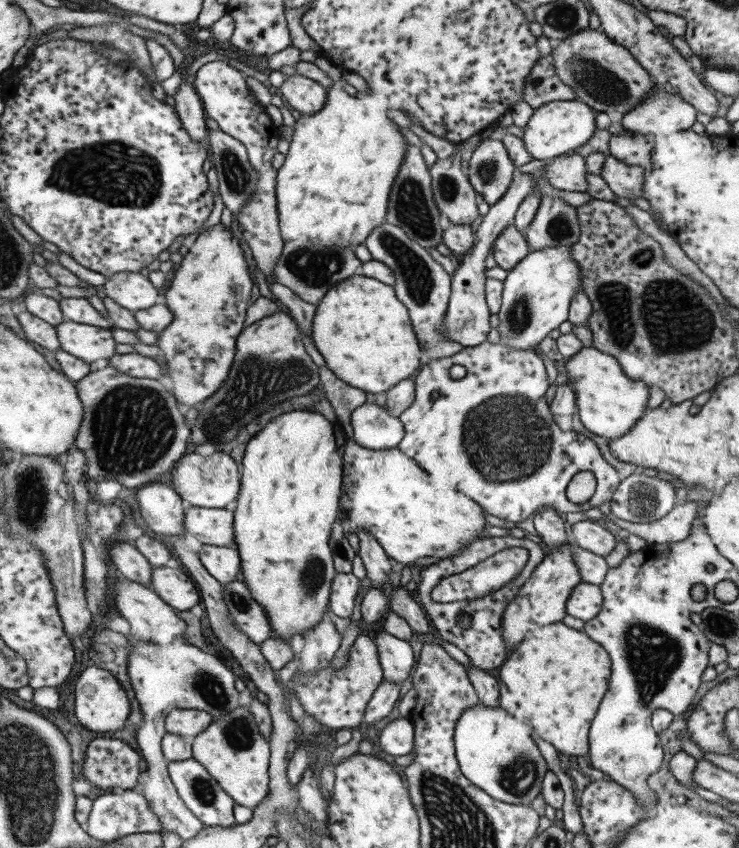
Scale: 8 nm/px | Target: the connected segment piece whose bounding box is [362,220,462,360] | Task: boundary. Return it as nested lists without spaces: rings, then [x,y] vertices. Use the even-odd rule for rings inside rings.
[[[383,221],[379,226],[372,227],[371,232],[365,237],[362,244],[370,252],[371,258],[382,262],[393,273],[393,292],[397,296],[397,300],[407,308],[409,318],[411,318],[411,326],[415,330],[415,334],[419,336],[419,340],[425,344],[423,352],[427,354],[427,360],[448,357],[462,349],[460,344],[446,338],[447,332],[442,328],[442,318],[447,306],[450,295],[450,276],[428,253],[428,250],[419,246],[414,240],[405,236],[405,233],[393,224]]]

